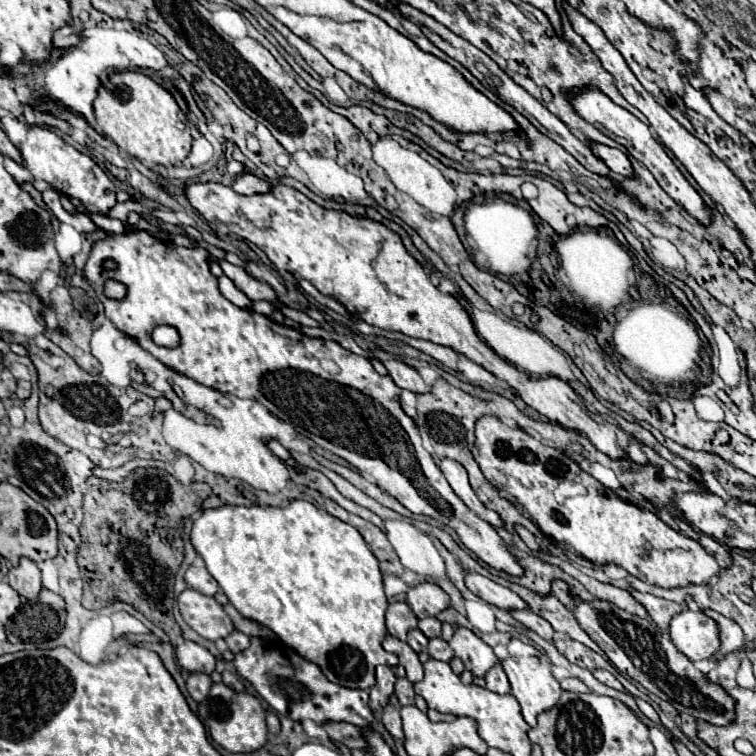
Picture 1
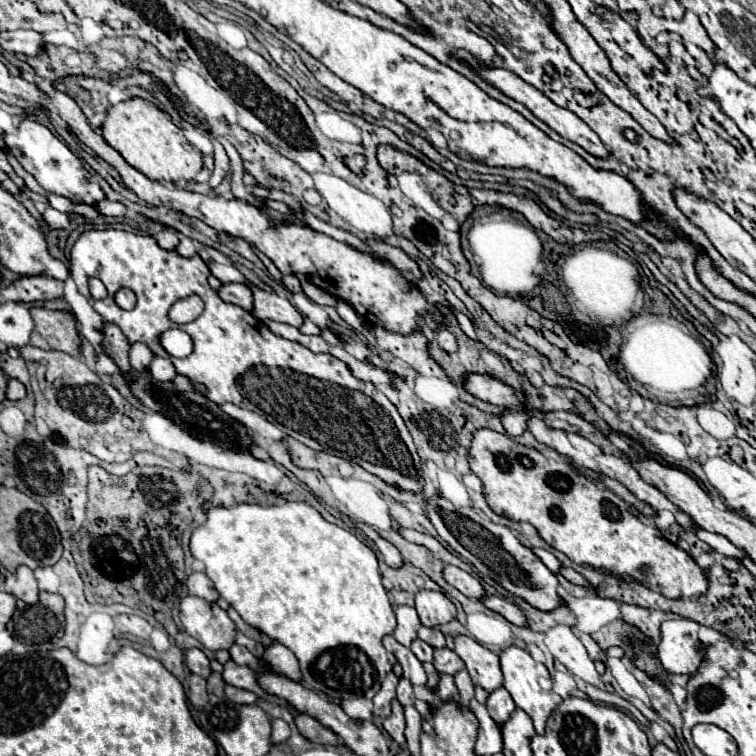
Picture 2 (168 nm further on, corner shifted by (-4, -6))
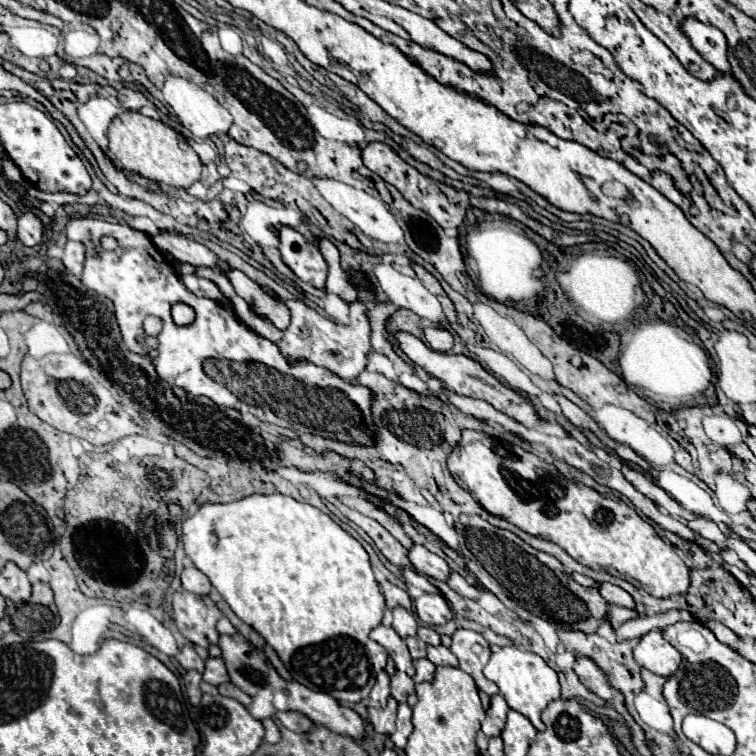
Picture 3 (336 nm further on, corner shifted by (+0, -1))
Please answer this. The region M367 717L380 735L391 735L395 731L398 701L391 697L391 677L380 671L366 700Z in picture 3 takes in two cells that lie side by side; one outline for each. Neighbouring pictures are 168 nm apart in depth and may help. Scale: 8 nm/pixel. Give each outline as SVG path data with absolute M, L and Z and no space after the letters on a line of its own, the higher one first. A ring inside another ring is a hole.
M380 671L365 702L366 707L384 708L389 697L391 697L391 677L385 671Z
M389 697L387 706L381 709L367 707L367 717L380 735L391 735L395 731L397 709L399 703L393 697Z

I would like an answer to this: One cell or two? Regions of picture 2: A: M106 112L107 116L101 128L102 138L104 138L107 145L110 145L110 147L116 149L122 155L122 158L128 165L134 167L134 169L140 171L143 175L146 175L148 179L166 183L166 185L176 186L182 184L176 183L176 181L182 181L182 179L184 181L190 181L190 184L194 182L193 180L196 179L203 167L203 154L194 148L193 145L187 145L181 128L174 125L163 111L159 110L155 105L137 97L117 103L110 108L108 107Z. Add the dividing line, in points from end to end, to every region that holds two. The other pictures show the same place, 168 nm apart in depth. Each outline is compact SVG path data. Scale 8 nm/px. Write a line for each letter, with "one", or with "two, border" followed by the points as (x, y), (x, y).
A: one

